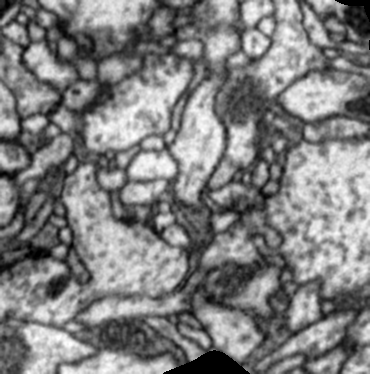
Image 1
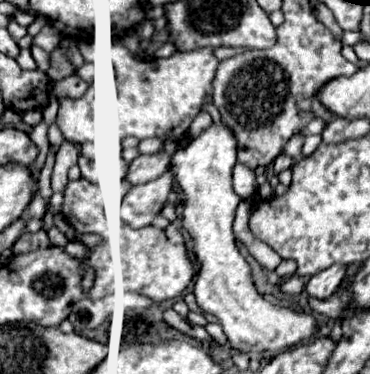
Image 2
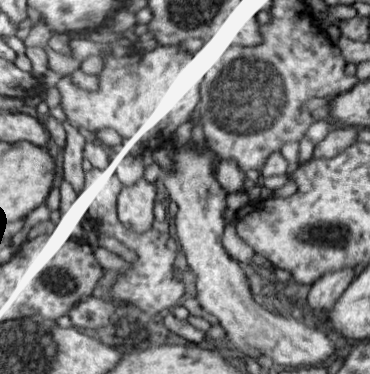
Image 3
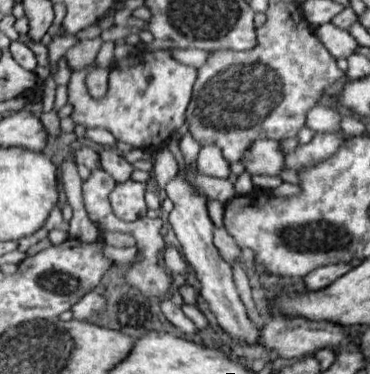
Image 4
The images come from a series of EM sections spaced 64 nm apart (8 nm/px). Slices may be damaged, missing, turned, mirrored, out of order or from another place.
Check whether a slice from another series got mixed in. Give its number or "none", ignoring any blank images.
none

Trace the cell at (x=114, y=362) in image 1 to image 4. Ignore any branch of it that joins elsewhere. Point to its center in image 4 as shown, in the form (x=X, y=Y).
(x=168, y=363)

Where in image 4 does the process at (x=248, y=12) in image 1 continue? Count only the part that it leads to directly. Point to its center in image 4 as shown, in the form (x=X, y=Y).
(x=260, y=3)

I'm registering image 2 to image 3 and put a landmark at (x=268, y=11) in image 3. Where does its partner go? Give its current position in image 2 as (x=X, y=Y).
(x=277, y=9)

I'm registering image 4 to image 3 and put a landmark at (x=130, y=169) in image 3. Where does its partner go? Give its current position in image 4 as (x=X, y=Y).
(x=126, y=169)

